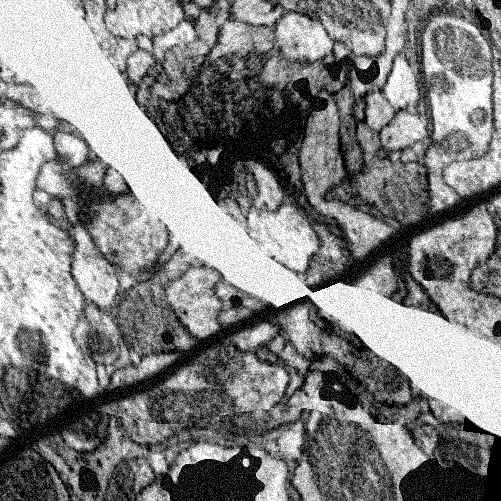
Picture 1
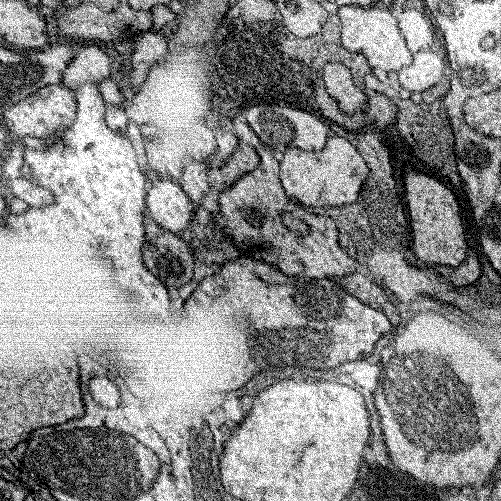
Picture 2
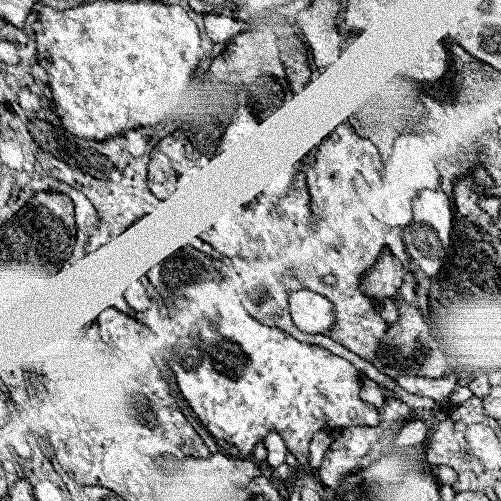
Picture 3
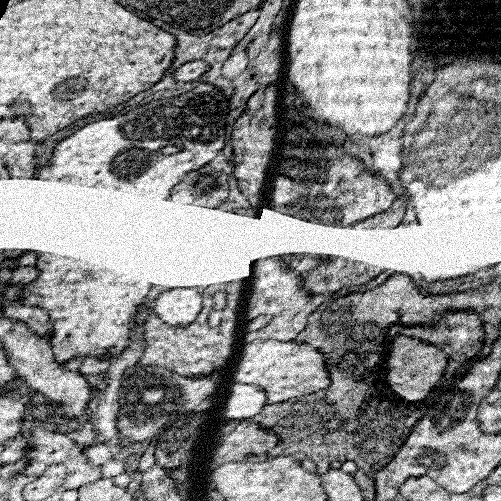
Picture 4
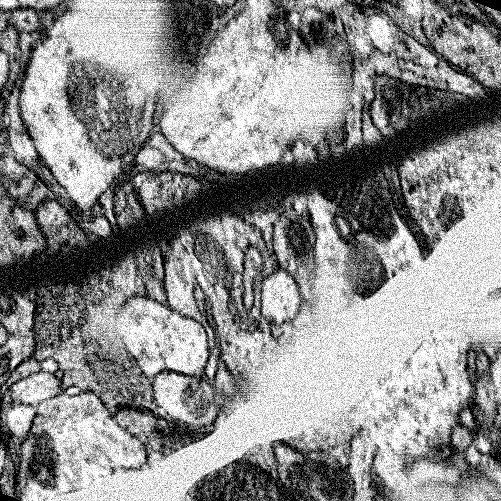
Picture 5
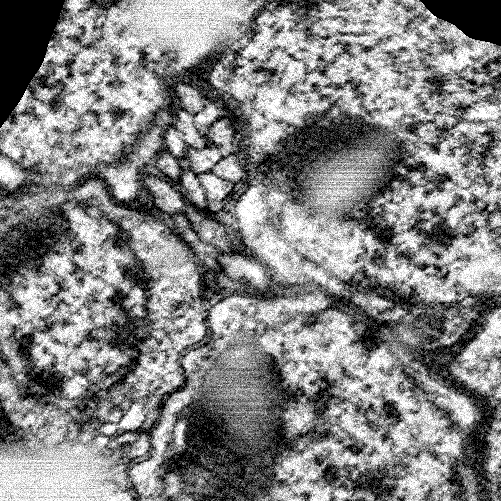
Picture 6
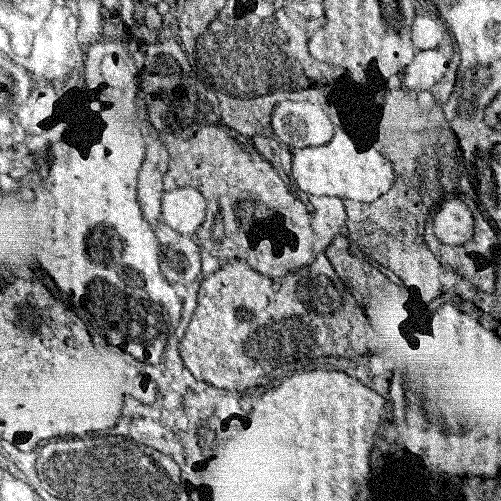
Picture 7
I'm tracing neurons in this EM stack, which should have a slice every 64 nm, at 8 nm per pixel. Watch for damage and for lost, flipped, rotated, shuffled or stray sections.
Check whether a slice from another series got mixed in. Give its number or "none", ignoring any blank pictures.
6

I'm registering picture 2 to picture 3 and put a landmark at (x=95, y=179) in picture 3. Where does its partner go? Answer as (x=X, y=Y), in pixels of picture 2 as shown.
(x=188, y=440)

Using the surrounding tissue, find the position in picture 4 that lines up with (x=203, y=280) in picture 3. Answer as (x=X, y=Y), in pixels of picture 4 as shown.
(x=202, y=122)

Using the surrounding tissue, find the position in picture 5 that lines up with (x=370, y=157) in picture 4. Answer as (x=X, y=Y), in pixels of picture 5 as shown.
(x=170, y=164)

